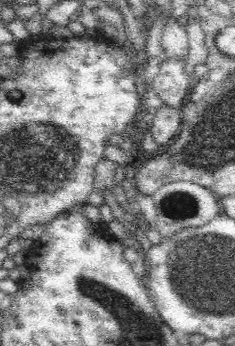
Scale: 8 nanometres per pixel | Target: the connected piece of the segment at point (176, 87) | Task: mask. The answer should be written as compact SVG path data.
M167 59L159 65L159 73L151 80L163 104L180 109L187 100L192 82L186 75L184 61Z

